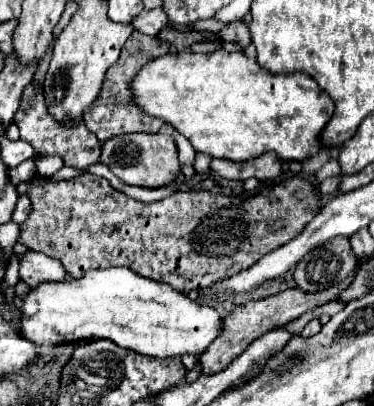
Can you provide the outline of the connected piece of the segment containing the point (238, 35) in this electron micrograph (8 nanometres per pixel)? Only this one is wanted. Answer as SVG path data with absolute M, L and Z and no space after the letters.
M229 22L223 30L221 30L221 38L223 40L229 40L229 42L235 42L239 44L241 48L247 48L251 44L251 34L249 34L249 28L243 24L243 22Z

